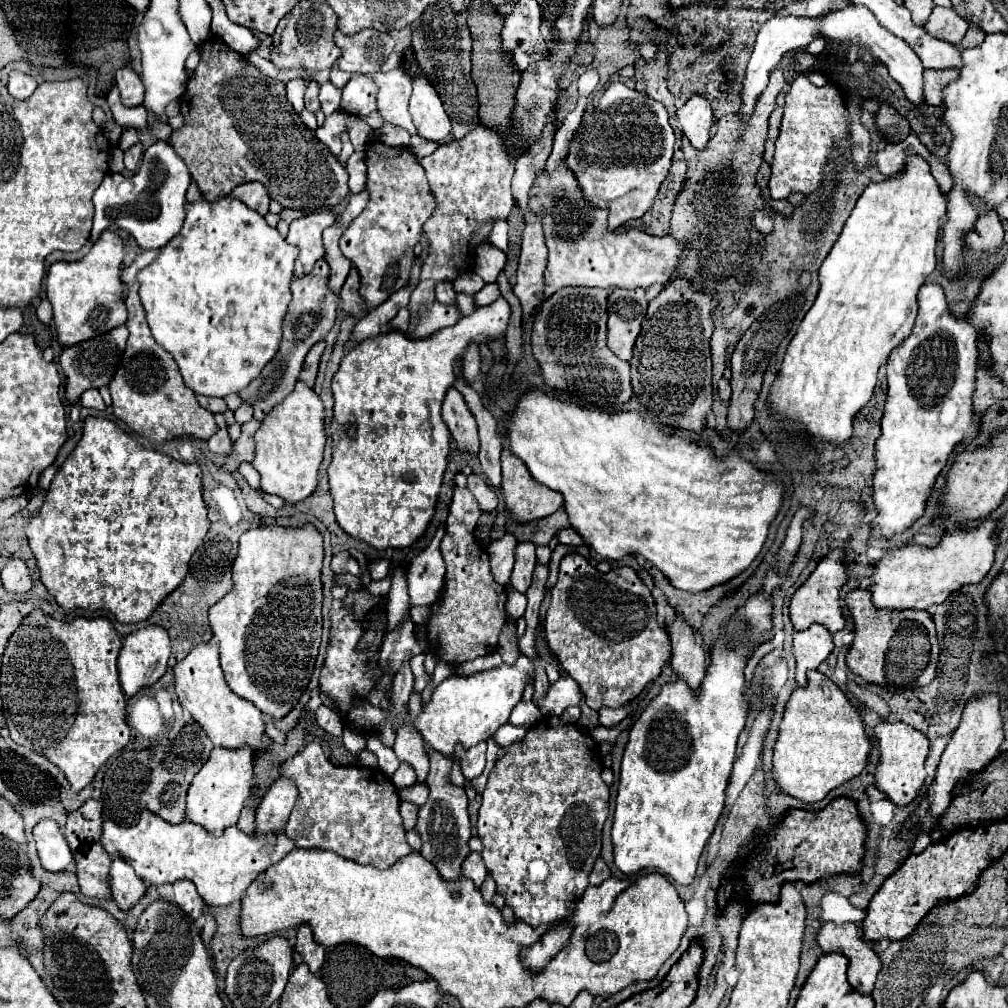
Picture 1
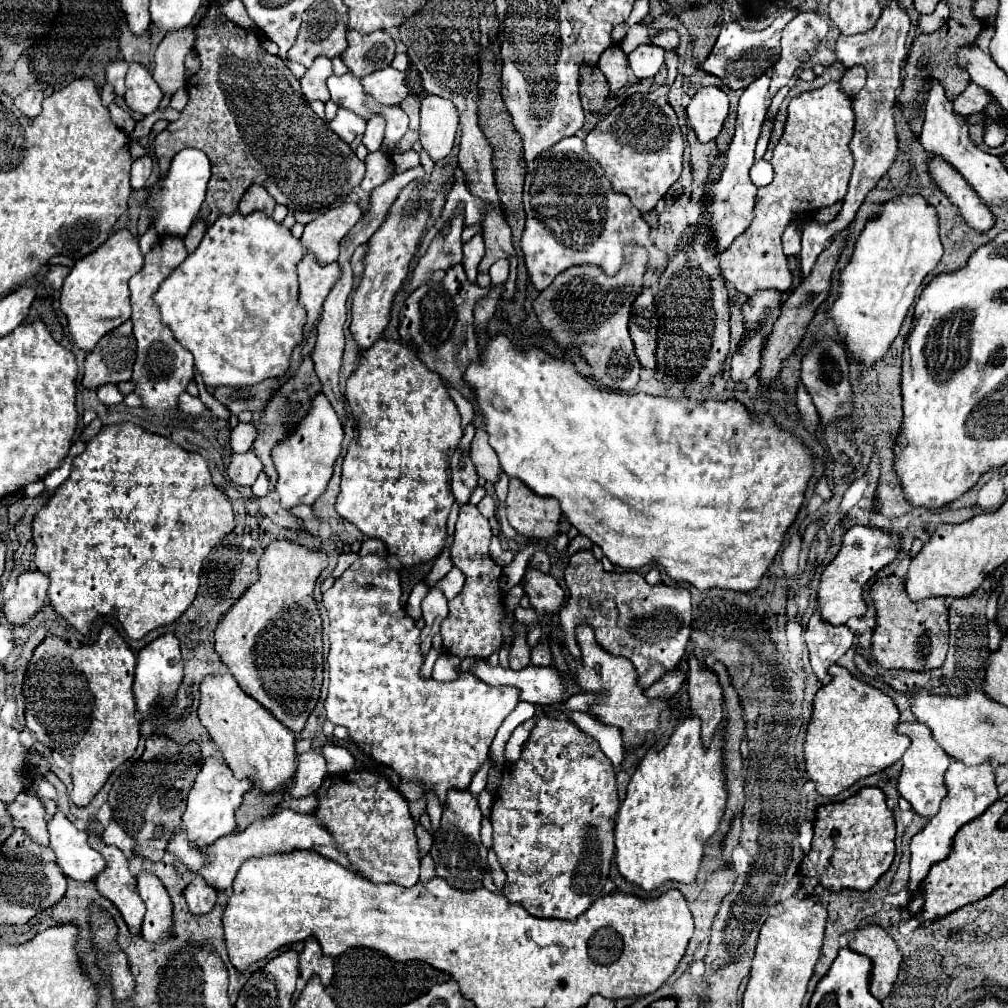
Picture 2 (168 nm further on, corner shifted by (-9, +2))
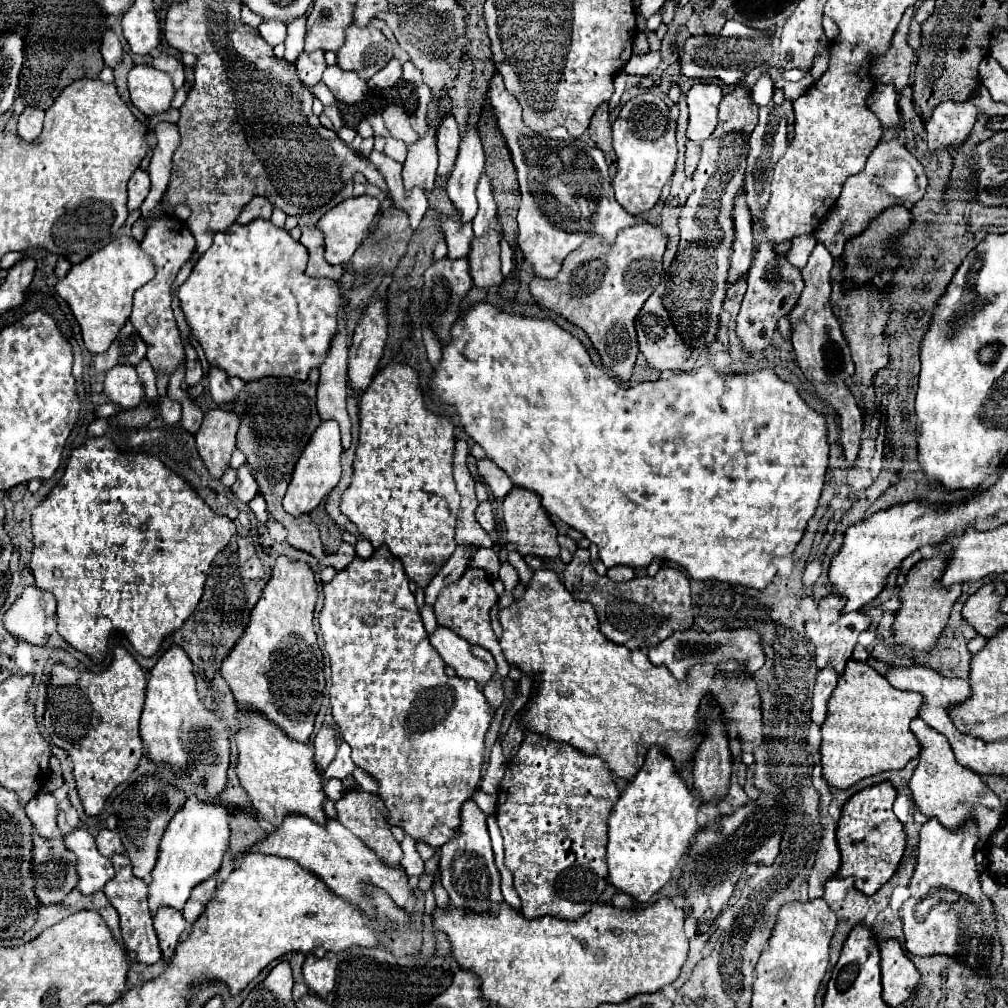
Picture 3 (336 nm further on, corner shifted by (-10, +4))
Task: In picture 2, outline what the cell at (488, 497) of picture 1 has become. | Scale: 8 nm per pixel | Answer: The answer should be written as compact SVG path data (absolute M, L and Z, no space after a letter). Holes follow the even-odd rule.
M485 495L481 501L479 501L479 511L483 513L483 517L485 519L491 519L491 517L495 517L495 509L497 509L497 505L495 505L495 499L491 497L491 495Z

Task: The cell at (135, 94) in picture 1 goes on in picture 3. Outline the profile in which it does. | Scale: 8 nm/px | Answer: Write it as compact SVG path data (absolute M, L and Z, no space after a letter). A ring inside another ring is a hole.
M134 65L134 69L128 73L128 89L130 101L146 117L168 111L174 97L170 75L154 69L152 65Z

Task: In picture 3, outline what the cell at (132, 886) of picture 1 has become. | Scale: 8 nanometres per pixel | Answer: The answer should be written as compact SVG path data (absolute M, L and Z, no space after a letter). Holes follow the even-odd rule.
M170 907L160 909L158 913L154 913L152 921L154 921L158 941L160 941L162 955L170 957L174 953L176 945L178 945L180 933L186 927L186 921L184 921L184 917L182 917L182 913L178 909L170 909Z

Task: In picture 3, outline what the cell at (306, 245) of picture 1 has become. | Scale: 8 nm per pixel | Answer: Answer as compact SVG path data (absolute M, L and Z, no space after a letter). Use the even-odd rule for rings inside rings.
M362 195L362 197L348 197L346 201L342 201L340 205L332 207L330 211L326 211L320 217L320 221L316 225L318 225L318 229L324 235L324 247L326 247L326 261L328 263L338 265L338 263L348 263L352 259L354 251L370 235L372 219L378 213L378 209L380 209L378 199L374 199L370 195Z

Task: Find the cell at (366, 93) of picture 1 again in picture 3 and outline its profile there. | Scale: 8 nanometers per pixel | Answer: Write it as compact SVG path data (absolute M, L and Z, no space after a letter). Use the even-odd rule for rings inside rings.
M392 59L382 71L378 71L374 77L368 79L370 89L388 89L392 85L396 85L396 81L402 75L402 65L398 59Z

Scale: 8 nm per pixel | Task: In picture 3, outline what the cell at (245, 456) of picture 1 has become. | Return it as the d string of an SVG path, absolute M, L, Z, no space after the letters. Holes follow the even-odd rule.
M250 465L238 467L238 477L236 483L232 485L232 493L244 503L248 503L258 493L258 483L254 483L254 473Z

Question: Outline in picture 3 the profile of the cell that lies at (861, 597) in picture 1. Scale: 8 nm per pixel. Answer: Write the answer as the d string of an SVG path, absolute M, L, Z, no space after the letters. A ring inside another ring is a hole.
M934 555L930 559L924 559L920 563L916 563L908 571L908 575L904 579L906 583L900 589L902 605L896 611L894 625L892 625L896 645L908 647L908 649L918 651L918 653L928 653L938 643L938 637L940 637L940 633L946 627L946 621L950 617L950 609L956 603L956 599L960 597L960 589L962 589L960 585L952 585L952 587L936 585L944 565L946 565L946 557Z

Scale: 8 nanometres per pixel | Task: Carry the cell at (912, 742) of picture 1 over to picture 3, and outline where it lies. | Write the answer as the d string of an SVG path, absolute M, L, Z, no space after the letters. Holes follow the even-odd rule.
M920 717L912 721L910 729L922 745L918 767L914 769L914 775L908 783L914 797L914 805L918 807L920 813L924 813L926 817L936 817L948 829L956 829L958 825L964 823L966 817L976 817L980 825L980 841L976 849L982 849L990 833L1000 827L1000 817L1004 813L1004 807L1000 805L998 795L980 781L978 773L956 761L954 751L950 749L950 741L942 733L928 727Z

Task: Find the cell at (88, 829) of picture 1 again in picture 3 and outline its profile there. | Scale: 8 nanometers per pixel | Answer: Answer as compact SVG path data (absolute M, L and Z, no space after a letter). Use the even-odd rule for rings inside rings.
M112 855L112 865L116 869L114 879L110 879L104 885L104 895L108 897L108 901L116 907L118 915L120 915L120 927L122 927L122 937L124 943L128 947L128 951L134 953L134 957L140 963L156 963L158 957L162 957L160 947L158 947L158 937L156 931L152 927L152 917L150 917L150 909L146 905L146 897L148 897L148 887L144 885L142 879L134 877L132 873L132 865L130 859L124 855Z

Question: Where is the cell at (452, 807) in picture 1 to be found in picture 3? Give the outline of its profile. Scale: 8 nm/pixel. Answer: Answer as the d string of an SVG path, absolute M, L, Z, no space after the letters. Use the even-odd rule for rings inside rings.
M468 799L466 805L462 805L462 825L458 827L458 833L440 849L440 873L442 873L442 885L456 907L486 913L494 903L502 901L500 873L494 865L486 815L478 809L474 799Z

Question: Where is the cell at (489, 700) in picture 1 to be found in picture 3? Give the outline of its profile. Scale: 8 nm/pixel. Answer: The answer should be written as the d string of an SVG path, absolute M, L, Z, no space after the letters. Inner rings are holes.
M386 545L376 549L374 555L368 559L356 557L346 569L338 571L334 579L322 587L322 591L324 591L324 605L320 611L320 629L324 633L324 643L326 643L326 651L330 655L330 667L332 667L332 687L330 687L332 719L338 725L342 739L352 747L352 761L380 781L380 797L384 799L386 809L390 813L390 823L402 825L404 831L412 835L416 841L424 839L432 847L442 847L460 827L460 807L466 799L472 797L472 791L482 779L480 773L482 773L484 753L486 753L486 733L496 715L496 709L486 701L478 683L470 679L462 679L458 675L448 677L444 673L442 657L438 657L438 653L434 653L434 647L428 643L428 633L424 631L424 625L422 625L414 595L408 587L408 577L404 575L402 563L386 549Z

